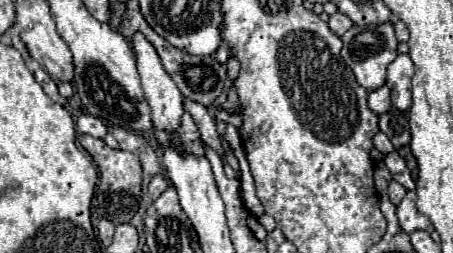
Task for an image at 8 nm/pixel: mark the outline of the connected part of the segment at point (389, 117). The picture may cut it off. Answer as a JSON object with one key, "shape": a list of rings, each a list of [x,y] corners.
{"shape":[[[396,108],[384,112],[378,116],[378,128],[390,138],[394,148],[398,150],[400,146],[410,144],[410,126],[408,126],[408,116]]]}

